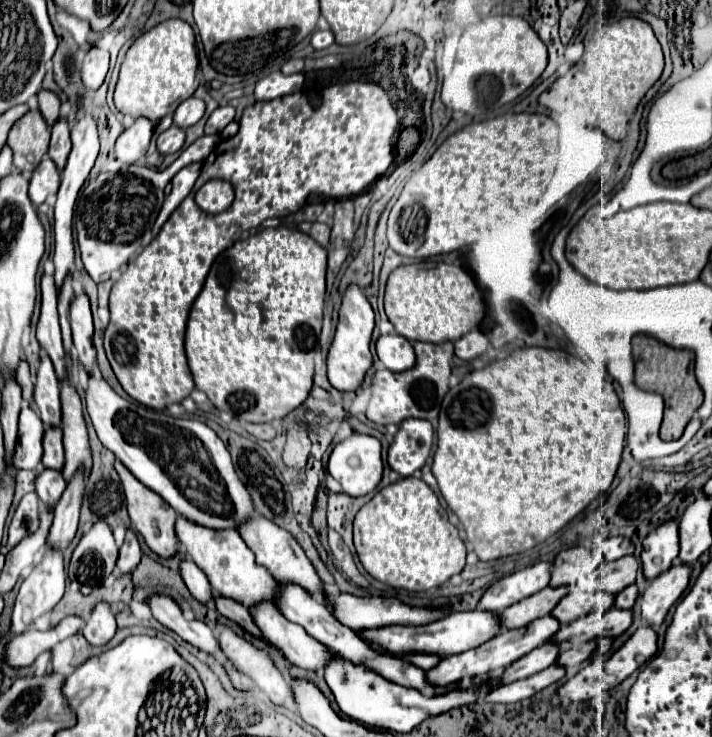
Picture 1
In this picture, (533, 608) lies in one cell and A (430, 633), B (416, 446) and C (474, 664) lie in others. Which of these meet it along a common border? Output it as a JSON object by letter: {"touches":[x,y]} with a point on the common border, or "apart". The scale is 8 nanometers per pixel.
{"A":{"touches":[499,620]},"B":"apart","C":{"touches":[526,624]}}

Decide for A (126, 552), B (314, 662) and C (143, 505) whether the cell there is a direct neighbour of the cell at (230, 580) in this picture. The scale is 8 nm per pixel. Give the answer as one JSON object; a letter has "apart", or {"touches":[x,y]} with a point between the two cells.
{"A":"apart","B":{"touches":[261,600]},"C":{"touches":[174,528]}}

